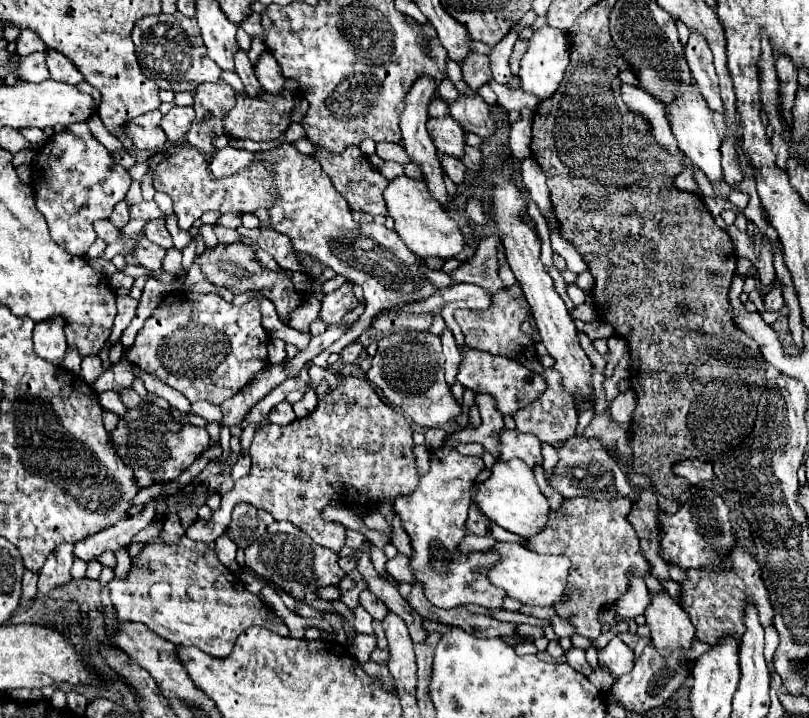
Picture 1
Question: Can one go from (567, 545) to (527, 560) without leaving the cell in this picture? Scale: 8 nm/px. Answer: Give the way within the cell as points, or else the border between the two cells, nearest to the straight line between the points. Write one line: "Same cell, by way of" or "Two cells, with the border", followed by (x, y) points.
Two cells, with the border (525, 544), (526, 547), (535, 552), (563, 555), (567, 556), (571, 561), (572, 568), (569, 570), (566, 598), (552, 607)

